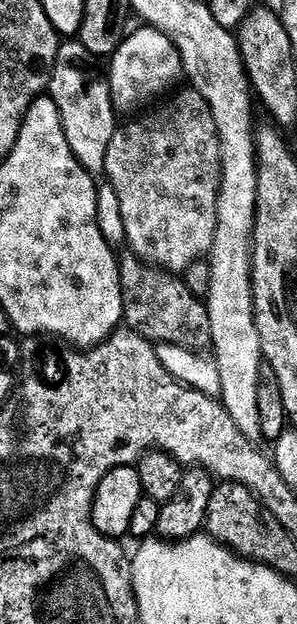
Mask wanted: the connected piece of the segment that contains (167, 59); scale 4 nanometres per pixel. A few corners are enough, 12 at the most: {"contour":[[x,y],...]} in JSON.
{"contour":[[131,31],[106,70],[120,116],[143,111],[184,74],[172,38]]}

